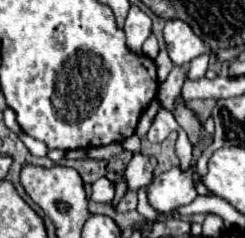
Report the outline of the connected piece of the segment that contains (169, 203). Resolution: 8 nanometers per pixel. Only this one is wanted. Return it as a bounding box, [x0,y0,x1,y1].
[148,168,196,216]

